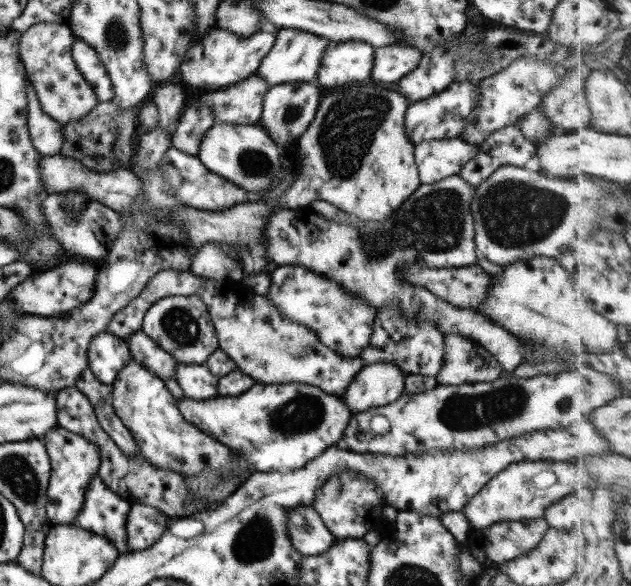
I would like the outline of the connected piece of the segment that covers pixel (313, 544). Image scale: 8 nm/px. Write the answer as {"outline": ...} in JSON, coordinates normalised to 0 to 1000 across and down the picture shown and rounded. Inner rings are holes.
{"outline":[[[472,863],[460,870],[453,906],[463,930],[485,949],[520,942],[532,922],[496,865]]]}

